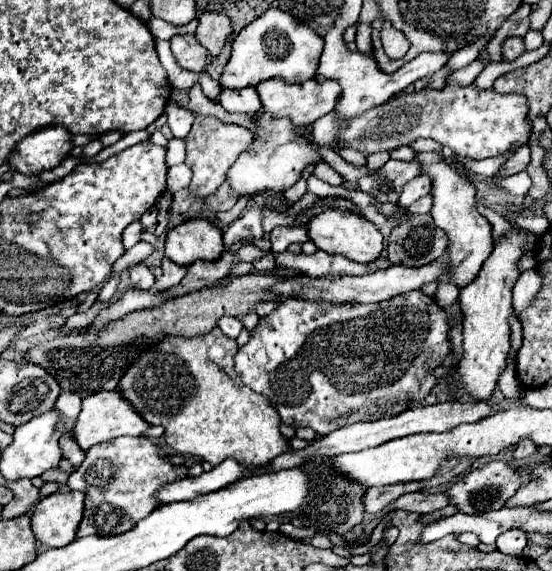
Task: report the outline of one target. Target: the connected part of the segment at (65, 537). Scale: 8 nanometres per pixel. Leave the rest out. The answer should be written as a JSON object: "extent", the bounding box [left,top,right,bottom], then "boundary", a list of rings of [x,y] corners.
{"extent":[31,491,81,547],"boundary":[[[57,491],[35,505],[31,531],[43,547],[65,547],[75,539],[81,517],[81,491]]]}

